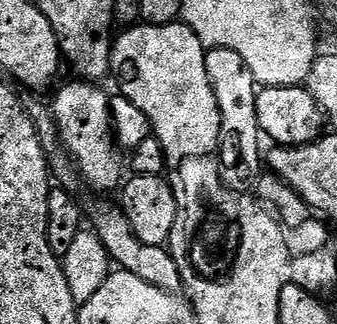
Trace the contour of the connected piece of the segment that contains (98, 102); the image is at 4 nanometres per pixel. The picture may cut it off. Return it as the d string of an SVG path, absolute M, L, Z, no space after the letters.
M72 79L69 85L55 90L56 102L50 109L60 130L63 148L78 166L81 178L96 189L112 189L120 181L120 161L116 158L118 142L112 123L112 101L100 88L96 83Z

